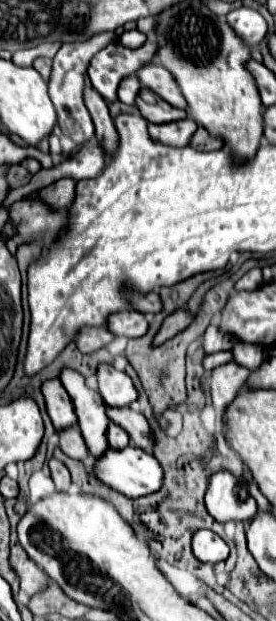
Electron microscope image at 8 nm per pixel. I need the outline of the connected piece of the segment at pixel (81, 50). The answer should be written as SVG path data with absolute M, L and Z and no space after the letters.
M101 33L95 39L91 39L89 43L63 45L53 57L53 73L49 79L49 97L59 115L59 129L79 145L87 143L95 135L91 115L83 103L83 73L86 73L89 61L97 53L97 49L103 49L111 41L115 41L115 33Z

